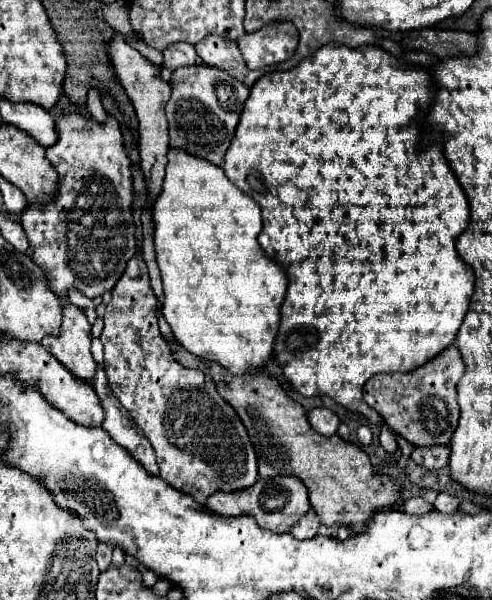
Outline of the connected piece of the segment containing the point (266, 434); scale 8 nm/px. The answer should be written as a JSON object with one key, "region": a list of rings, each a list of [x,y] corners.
{"region":[[[180,345],[174,351],[174,359],[190,369],[200,369],[208,373],[220,395],[236,409],[242,419],[250,441],[258,455],[260,477],[292,475],[300,477],[306,485],[312,509],[318,513],[322,525],[344,525],[354,533],[362,533],[372,515],[384,507],[394,507],[402,501],[402,485],[388,475],[374,475],[370,467],[370,457],[356,445],[350,445],[338,435],[324,437],[316,433],[300,403],[292,401],[278,385],[274,377],[266,371],[232,375],[224,367],[190,355]]]}

